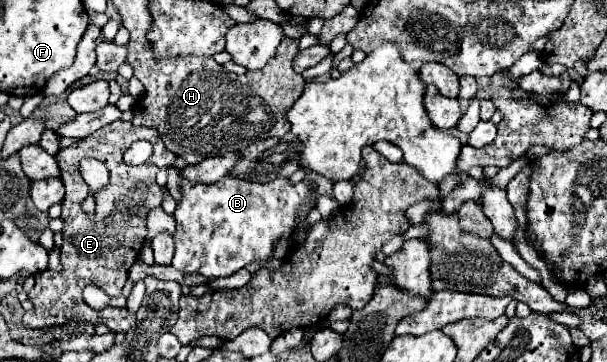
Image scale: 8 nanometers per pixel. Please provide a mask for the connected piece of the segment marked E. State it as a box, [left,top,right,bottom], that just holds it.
[23,120,175,332]

